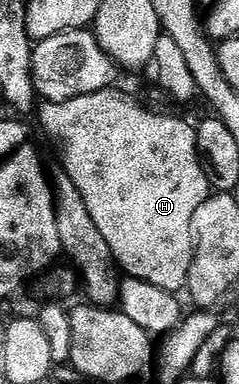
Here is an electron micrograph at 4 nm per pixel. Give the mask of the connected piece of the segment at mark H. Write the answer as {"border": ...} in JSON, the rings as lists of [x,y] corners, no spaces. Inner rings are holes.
{"border":[[[119,88],[64,102],[43,102],[38,114],[44,132],[59,141],[63,149],[62,169],[73,180],[77,192],[81,192],[85,208],[89,208],[89,216],[93,216],[93,224],[97,224],[101,236],[105,236],[105,244],[109,244],[118,269],[162,290],[182,291],[195,264],[193,212],[209,197],[207,177],[199,162],[196,127],[183,118],[158,114],[142,106]]]}

